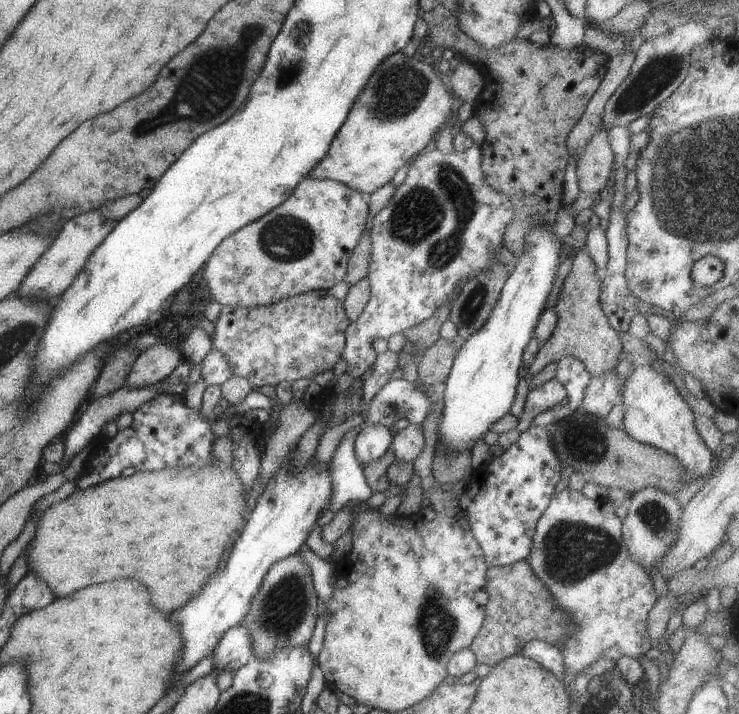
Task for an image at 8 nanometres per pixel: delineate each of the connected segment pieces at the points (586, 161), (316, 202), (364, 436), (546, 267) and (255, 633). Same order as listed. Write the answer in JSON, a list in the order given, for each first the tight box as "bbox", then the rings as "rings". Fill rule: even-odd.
[{"bbox":[577,130,614,194],"rings":[[[598,130],[577,160],[577,177],[582,194],[600,192],[614,168],[614,152],[609,143],[608,131]]]},{"bbox":[203,177,370,309],"rings":[[[304,177],[282,204],[233,232],[214,249],[203,267],[210,298],[223,306],[249,309],[271,305],[284,297],[305,292],[328,291],[342,281],[347,272],[351,252],[366,230],[370,199],[368,193],[355,191],[347,184],[332,179]]]},{"bbox":[355,423,393,466],"rings":[[[372,423],[359,432],[355,438],[355,455],[362,460],[362,466],[388,452],[393,441],[390,431],[380,423]]]},{"bbox":[438,225,562,453],"rings":[[[546,225],[531,226],[525,236],[525,251],[512,260],[508,280],[490,310],[488,320],[460,346],[449,377],[445,380],[443,393],[445,405],[439,420],[438,444],[442,444],[450,453],[472,450],[474,443],[483,438],[492,424],[506,416],[514,404],[516,386],[520,380],[520,368],[523,364],[522,354],[530,340],[530,334],[534,333],[537,320],[545,310],[545,302],[552,289],[554,277],[557,275],[559,265],[562,264],[559,253],[561,240],[552,233],[552,229],[548,229]]]},{"bbox":[238,551,317,659],"rings":[[[296,551],[276,561],[264,575],[249,611],[238,626],[245,627],[252,637],[253,658],[268,659],[277,649],[306,647],[317,621],[317,597],[310,566]]]}]

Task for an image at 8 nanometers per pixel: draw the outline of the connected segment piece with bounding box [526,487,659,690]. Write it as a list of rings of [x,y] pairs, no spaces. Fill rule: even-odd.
[[[564,488],[553,494],[549,505],[534,529],[531,553],[526,559],[534,574],[552,593],[556,604],[575,625],[567,639],[563,640],[561,650],[565,664],[562,682],[566,690],[576,676],[583,674],[599,658],[615,659],[624,655],[638,658],[652,648],[652,639],[647,629],[647,618],[659,594],[651,576],[643,569],[626,548],[623,539],[623,521],[616,515],[616,508],[608,500],[590,499],[580,491]]]

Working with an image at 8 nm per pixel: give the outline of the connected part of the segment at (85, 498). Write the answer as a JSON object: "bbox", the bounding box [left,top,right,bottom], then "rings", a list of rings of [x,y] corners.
{"bbox":[28,466,247,614],"rings":[[[232,466],[174,467],[138,471],[132,476],[105,480],[74,492],[62,503],[45,510],[29,542],[28,572],[38,575],[56,597],[68,596],[80,588],[106,580],[136,578],[150,588],[153,607],[169,614],[183,607],[222,566],[225,551],[233,547],[247,523],[244,518],[247,498],[242,481]]]}

